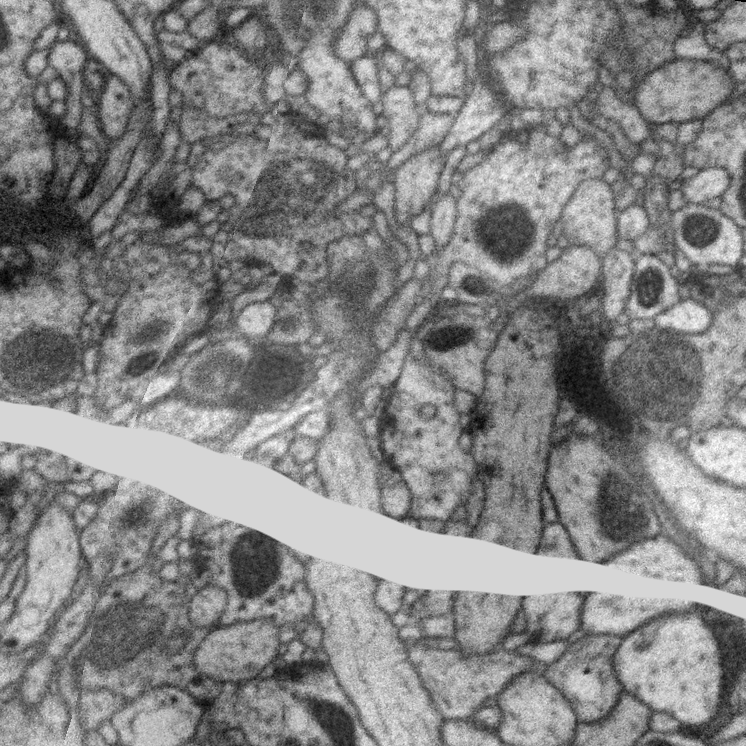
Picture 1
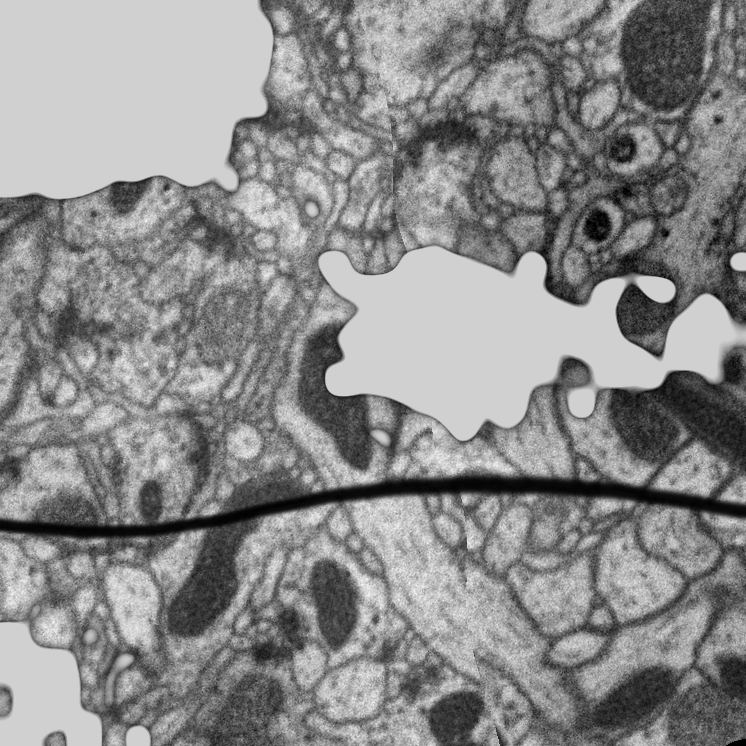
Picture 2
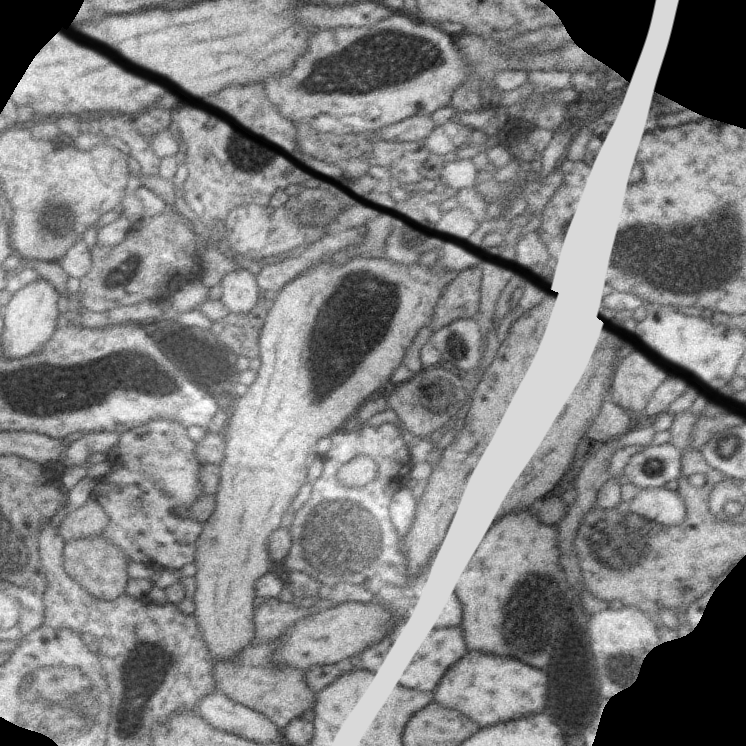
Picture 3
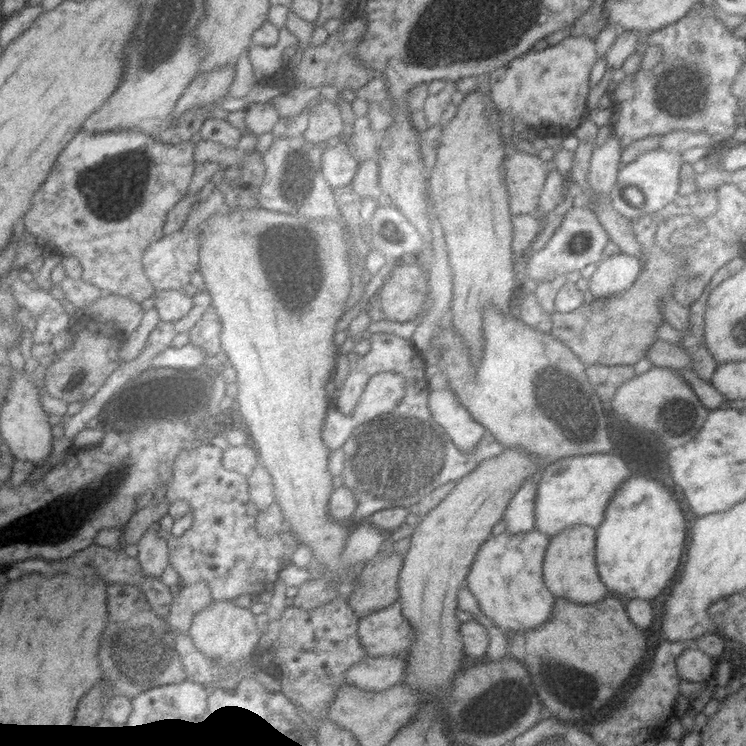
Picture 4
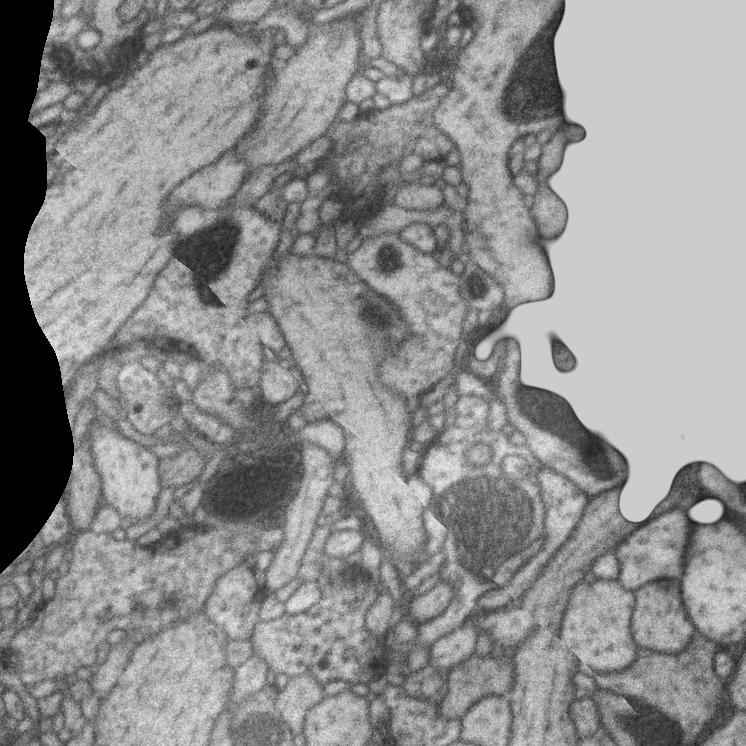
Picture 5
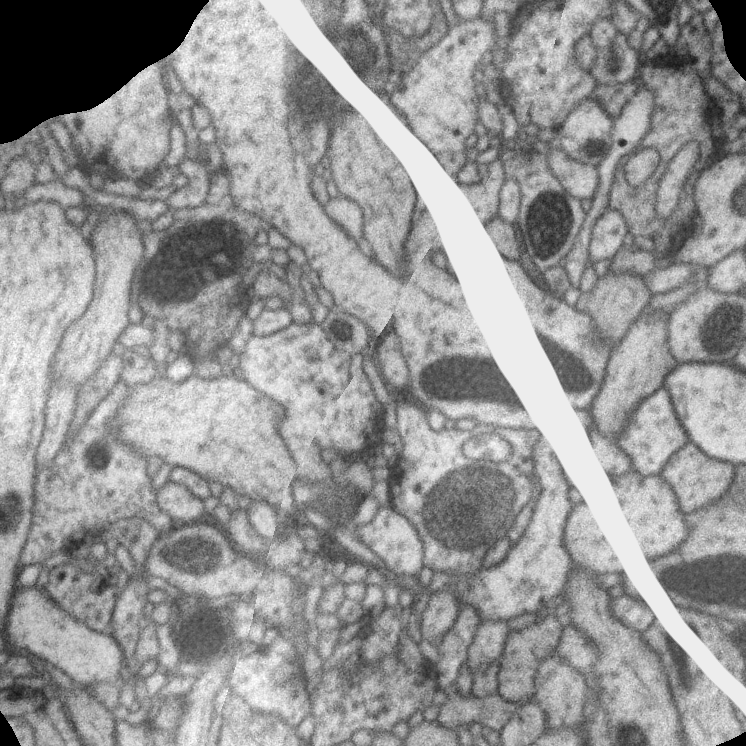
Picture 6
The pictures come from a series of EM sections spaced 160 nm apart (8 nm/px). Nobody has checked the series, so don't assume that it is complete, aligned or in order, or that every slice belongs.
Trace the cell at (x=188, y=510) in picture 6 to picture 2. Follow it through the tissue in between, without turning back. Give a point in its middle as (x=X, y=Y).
(x=241, y=440)

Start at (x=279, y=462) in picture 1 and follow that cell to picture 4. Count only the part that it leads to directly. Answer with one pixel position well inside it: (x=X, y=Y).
(x=222, y=550)

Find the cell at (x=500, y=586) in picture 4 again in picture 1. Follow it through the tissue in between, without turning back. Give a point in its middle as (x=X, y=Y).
(x=534, y=717)

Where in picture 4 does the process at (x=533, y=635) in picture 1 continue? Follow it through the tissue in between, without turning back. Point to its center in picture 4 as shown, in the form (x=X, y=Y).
(x=519, y=518)

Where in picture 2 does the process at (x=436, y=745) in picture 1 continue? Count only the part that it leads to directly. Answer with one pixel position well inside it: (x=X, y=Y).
(x=332, y=404)

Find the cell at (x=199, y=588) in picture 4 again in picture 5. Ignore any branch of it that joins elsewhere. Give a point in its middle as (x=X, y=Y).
(x=302, y=692)

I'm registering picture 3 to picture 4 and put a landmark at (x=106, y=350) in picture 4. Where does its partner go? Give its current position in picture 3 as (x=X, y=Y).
(x=152, y=274)

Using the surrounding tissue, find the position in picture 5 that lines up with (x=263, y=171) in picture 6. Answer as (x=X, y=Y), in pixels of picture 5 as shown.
(x=480, y=108)

